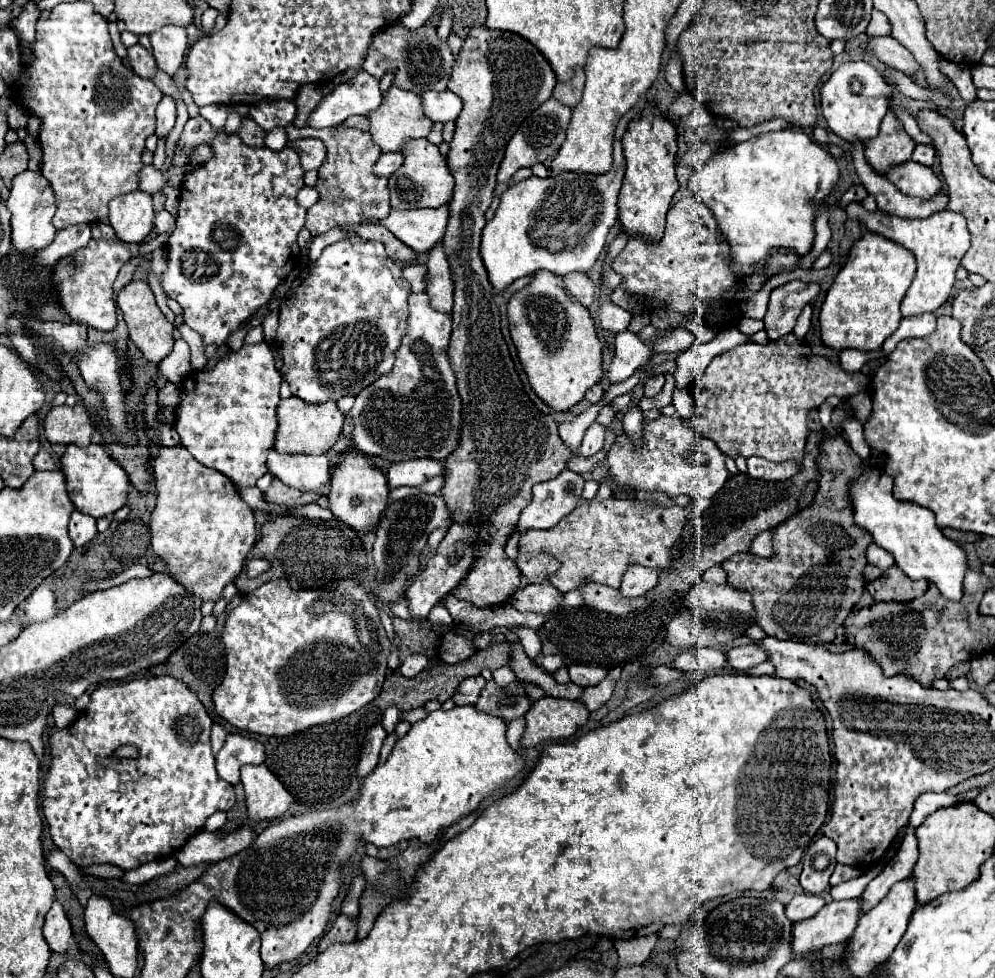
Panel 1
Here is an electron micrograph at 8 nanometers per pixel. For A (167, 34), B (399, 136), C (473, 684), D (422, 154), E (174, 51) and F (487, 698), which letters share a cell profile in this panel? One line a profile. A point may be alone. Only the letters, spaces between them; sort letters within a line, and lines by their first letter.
A E
B
C
D
F

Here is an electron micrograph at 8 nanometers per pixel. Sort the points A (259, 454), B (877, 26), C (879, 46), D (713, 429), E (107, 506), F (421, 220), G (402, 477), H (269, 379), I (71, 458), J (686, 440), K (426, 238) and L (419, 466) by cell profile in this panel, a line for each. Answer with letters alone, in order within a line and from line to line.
A H
B
C
D
E I
F K
G L
J

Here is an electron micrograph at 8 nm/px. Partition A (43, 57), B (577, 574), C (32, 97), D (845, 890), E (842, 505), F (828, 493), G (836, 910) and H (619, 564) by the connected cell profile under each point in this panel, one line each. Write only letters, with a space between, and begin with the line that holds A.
A C
B H
D
E F
G

